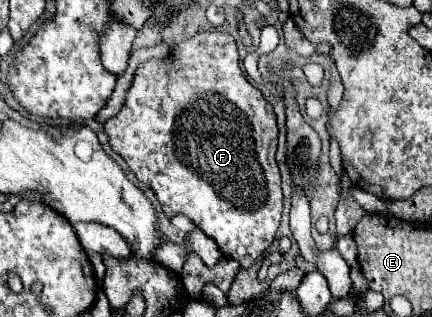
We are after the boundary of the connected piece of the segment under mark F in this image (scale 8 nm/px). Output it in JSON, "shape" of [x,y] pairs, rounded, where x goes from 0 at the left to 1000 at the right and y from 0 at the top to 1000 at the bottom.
{"shape":[[[463,101],[449,120],[398,145],[394,170],[380,189],[352,183],[352,189],[324,202],[319,221],[315,221],[310,259],[306,259],[306,271],[301,271],[301,284],[292,297],[287,341],[264,372],[255,372],[241,391],[241,416],[250,429],[250,448],[255,448],[259,473],[269,486],[278,486],[287,498],[287,511],[301,524],[301,536],[310,543],[310,555],[361,612],[361,625],[366,625],[384,688],[403,688],[407,675],[435,681],[477,744],[500,757],[500,770],[509,776],[509,789],[514,789],[514,801],[523,814],[551,820],[560,845],[579,845],[593,826],[593,814],[630,770],[630,757],[639,744],[639,726],[648,713],[648,681],[653,681],[648,536],[644,536],[644,517],[634,505],[634,486],[639,486],[639,429],[644,429],[639,360],[630,347],[630,328],[606,303],[606,290],[597,278],[588,278],[565,246],[565,227],[551,208],[546,132],[537,126],[532,107],[523,107],[523,101]]]}

